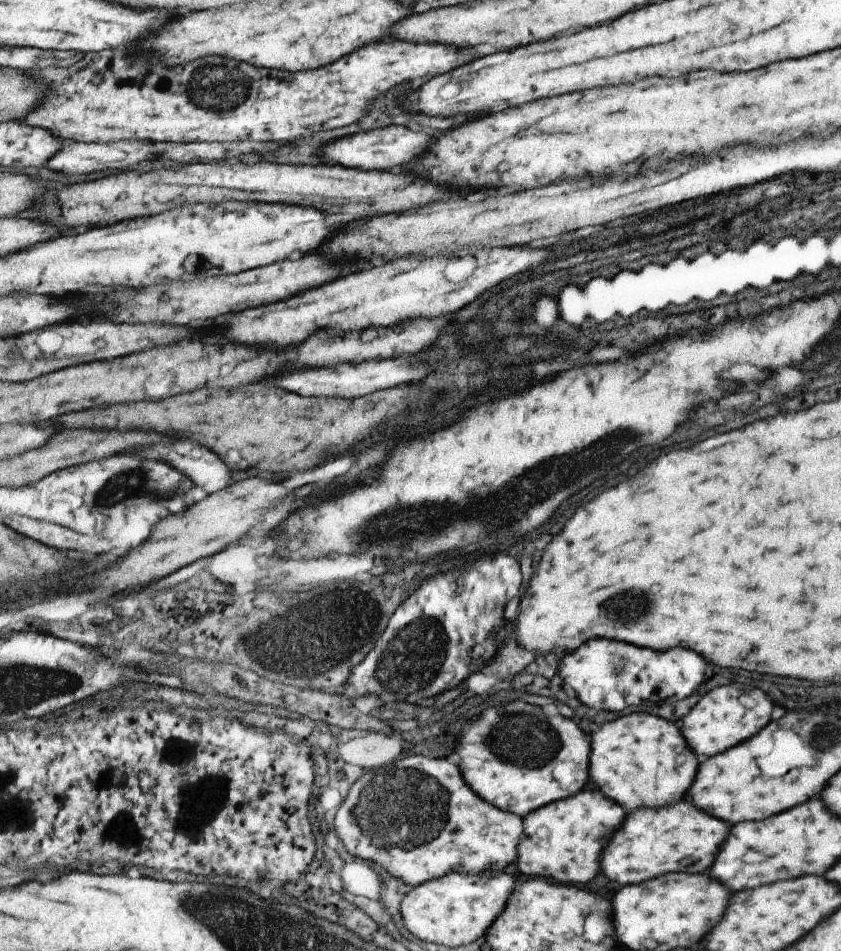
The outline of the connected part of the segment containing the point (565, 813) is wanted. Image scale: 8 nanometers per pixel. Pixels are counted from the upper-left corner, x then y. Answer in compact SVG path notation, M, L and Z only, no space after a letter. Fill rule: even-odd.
M582 790L560 802L547 804L523 818L524 832L519 842L516 864L522 874L534 878L554 878L567 885L586 884L600 872L598 856L624 820L624 808L598 790Z

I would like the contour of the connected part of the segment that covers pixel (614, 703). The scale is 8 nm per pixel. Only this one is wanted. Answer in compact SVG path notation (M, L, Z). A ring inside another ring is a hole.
M588 640L582 648L566 654L559 660L557 674L564 685L572 688L579 701L594 710L622 712L632 706L660 704L682 700L704 682L706 662L692 650L672 648L670 652L654 652L618 640Z

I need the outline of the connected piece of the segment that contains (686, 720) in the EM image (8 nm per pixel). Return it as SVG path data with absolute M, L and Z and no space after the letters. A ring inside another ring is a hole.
M738 684L720 686L709 691L688 716L681 718L682 734L698 756L714 756L760 732L770 722L772 710L774 704L762 690L746 690Z

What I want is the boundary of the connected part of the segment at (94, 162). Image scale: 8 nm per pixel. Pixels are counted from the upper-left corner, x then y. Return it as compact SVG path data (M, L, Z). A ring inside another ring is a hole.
M65 140L64 147L52 158L49 158L45 164L43 163L43 166L56 172L62 172L62 174L90 174L90 172L102 172L102 170L126 171L134 164L154 158L154 152L156 152L156 148L152 150L152 146L148 142L138 142L138 140L136 142L110 142L110 144Z

